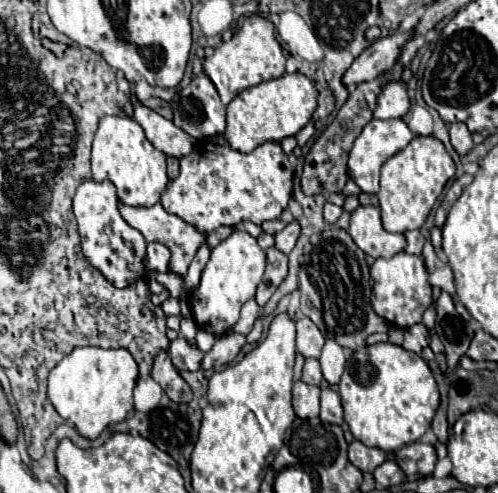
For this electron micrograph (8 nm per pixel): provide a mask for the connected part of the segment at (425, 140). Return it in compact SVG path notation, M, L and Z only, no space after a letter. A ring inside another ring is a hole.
M415 136L405 150L397 152L381 166L381 190L377 196L383 216L383 228L387 232L407 232L421 228L447 180L453 176L455 164L447 154L443 142L435 136Z

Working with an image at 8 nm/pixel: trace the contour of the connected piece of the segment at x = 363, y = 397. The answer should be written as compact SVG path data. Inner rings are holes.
M397 344L363 346L345 364L339 396L355 440L385 452L417 442L429 428L439 406L439 388L427 362Z

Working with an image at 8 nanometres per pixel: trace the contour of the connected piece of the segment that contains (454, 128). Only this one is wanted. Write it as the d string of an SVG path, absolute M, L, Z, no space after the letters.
M461 122L451 124L451 126L449 126L449 134L451 134L451 144L453 144L453 148L457 150L459 156L471 152L473 140L471 140L471 132L467 130L465 124L461 124Z

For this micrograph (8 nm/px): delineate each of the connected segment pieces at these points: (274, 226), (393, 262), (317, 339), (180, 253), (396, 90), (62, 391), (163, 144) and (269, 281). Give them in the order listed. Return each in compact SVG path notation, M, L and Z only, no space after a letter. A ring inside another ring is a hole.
M285 210L277 220L265 222L265 224L261 224L261 228L263 228L263 232L267 232L267 234L277 234L277 232L281 232L289 222L293 222L293 216L291 216L289 210Z
M399 252L393 258L377 258L371 266L373 278L373 308L387 322L409 328L423 320L423 312L431 306L431 286L427 282L427 270L421 256L411 256L407 252Z
M297 314L297 350L305 358L319 358L325 338L321 330L303 314Z
M121 204L121 216L125 218L125 222L133 228L137 228L147 242L161 242L171 250L171 262L169 262L169 270L179 274L181 278L185 276L197 248L205 242L205 234L197 232L197 228L193 228L191 224L187 224L185 220L181 220L175 214L169 214L161 204L149 206L149 208L133 208L133 206L125 206Z
M401 80L385 82L379 96L377 96L377 108L373 112L375 118L403 118L411 108L409 88Z
M75 348L49 372L47 398L59 416L71 422L81 436L95 440L107 426L123 422L133 410L133 388L137 374L137 362L123 348Z
M131 96L131 102L135 106L133 118L141 124L147 140L155 148L161 148L161 152L165 152L167 156L173 156L173 158L183 158L193 150L193 144L195 144L193 138L189 134L185 134L183 130L179 130L171 120L165 120L157 112L139 104L137 96Z
M269 248L263 282L257 286L257 294L255 294L259 306L265 306L265 302L273 296L273 292L277 290L277 286L283 282L285 276L287 276L287 256L277 248Z

